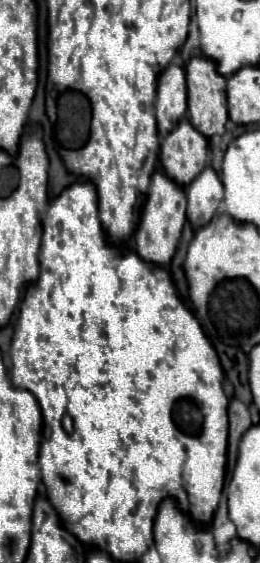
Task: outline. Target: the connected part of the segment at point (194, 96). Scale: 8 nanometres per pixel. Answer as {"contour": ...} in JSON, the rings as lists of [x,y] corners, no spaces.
{"contour":[[[191,56],[191,60],[185,66],[185,74],[187,74],[187,94],[189,94],[189,102],[187,102],[189,120],[207,138],[213,134],[223,134],[227,122],[227,104],[225,104],[227,78],[217,72],[215,62],[209,60],[207,56]]]}

